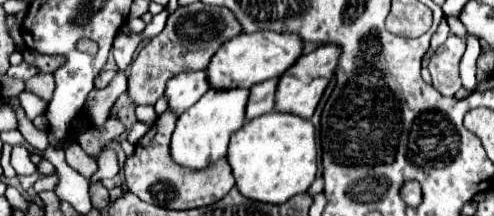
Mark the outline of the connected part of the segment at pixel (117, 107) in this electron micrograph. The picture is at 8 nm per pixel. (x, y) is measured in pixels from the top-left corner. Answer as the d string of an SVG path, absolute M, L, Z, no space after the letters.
M124 92L112 108L111 115L118 118L126 126L126 132L116 138L117 142L126 140L133 124L138 121L135 115L136 104Z

